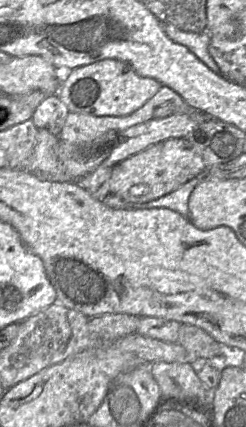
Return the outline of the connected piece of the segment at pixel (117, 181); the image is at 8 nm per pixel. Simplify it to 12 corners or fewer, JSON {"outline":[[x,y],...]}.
{"outline":[[188,138],[168,139],[112,169],[110,193],[158,199],[203,175]]}

